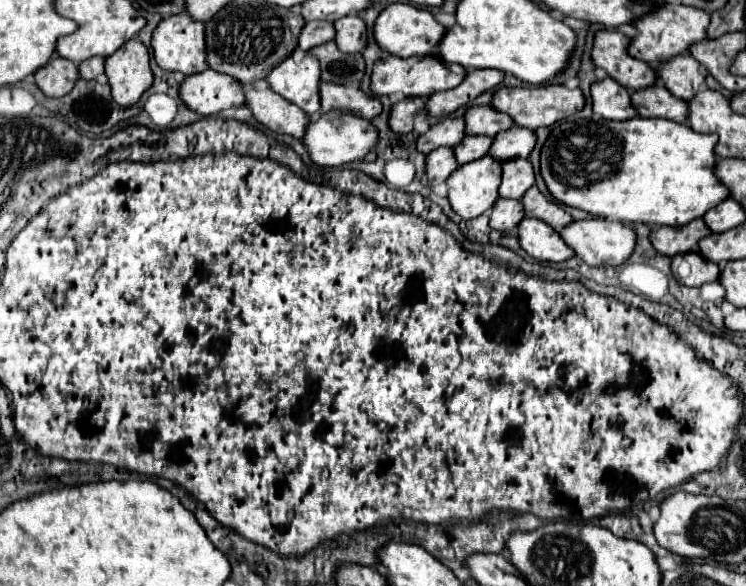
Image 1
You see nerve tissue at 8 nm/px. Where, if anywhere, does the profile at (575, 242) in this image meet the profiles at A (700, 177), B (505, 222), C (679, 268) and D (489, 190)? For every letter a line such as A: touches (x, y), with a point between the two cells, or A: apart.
A: touches (613, 220)
B: apart
C: apart
D: apart

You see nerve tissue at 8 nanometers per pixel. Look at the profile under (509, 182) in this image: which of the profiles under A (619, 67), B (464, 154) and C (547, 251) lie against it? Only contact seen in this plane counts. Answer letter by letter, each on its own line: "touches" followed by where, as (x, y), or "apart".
A: apart
B: apart
C: apart

